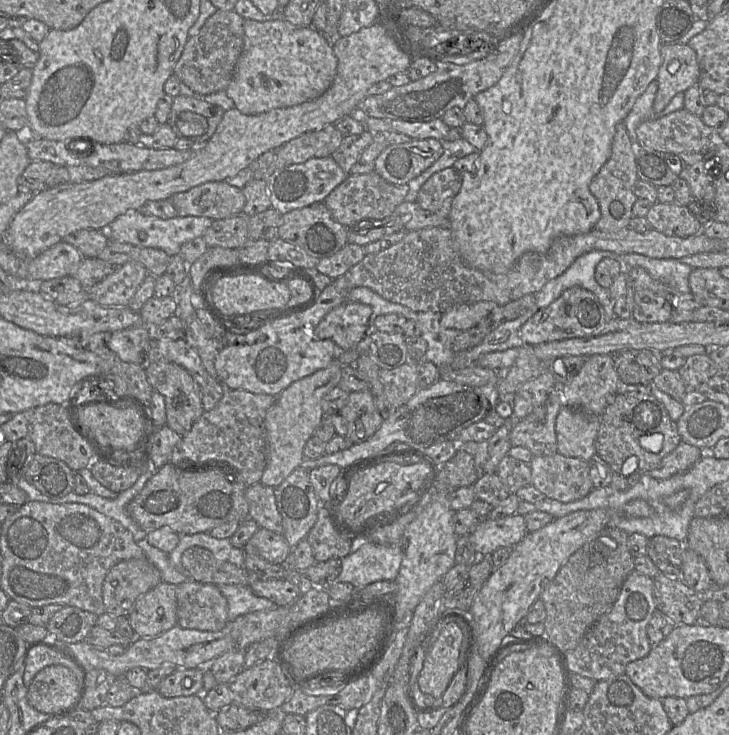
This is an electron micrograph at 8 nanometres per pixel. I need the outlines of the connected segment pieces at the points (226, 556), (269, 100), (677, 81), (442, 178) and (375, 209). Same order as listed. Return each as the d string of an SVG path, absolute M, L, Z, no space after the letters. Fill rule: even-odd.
M208 533L179 536L177 546L168 554L168 557L173 567L184 575L186 572L181 563L182 554L186 549L194 546L209 550L218 560L229 562L239 568L244 567L244 550L234 547L230 539L218 539Z
M276 15L257 22L244 19L244 43L225 92L245 115L258 115L316 99L332 84L338 61L332 42L312 27L299 27Z
M664 43L660 52L662 62L653 105L656 114L661 113L676 94L698 85L700 74L697 55L688 44Z
M454 167L435 172L421 186L416 203L443 218L449 218L452 201L462 185L461 173Z
M375 172L349 174L342 183L331 191L323 203L339 223L349 228L360 221L384 219L392 215L396 207L404 202L408 190L407 184L389 183Z

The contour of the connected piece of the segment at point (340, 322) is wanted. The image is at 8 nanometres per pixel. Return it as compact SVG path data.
M345 301L320 321L314 335L332 340L344 352L354 350L366 335L371 314L371 306Z

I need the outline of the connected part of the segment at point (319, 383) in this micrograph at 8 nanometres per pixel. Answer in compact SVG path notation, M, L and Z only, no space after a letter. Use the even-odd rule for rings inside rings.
M335 359L329 367L295 381L276 397L274 405L268 410L264 419L267 465L261 477L261 484L276 488L296 468L300 467L304 460L304 447L324 417L323 398L339 385L343 366L339 360Z

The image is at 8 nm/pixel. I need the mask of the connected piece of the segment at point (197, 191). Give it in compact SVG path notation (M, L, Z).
M224 181L195 186L174 194L169 200L178 217L207 217L212 220L241 215L245 205L242 190Z

